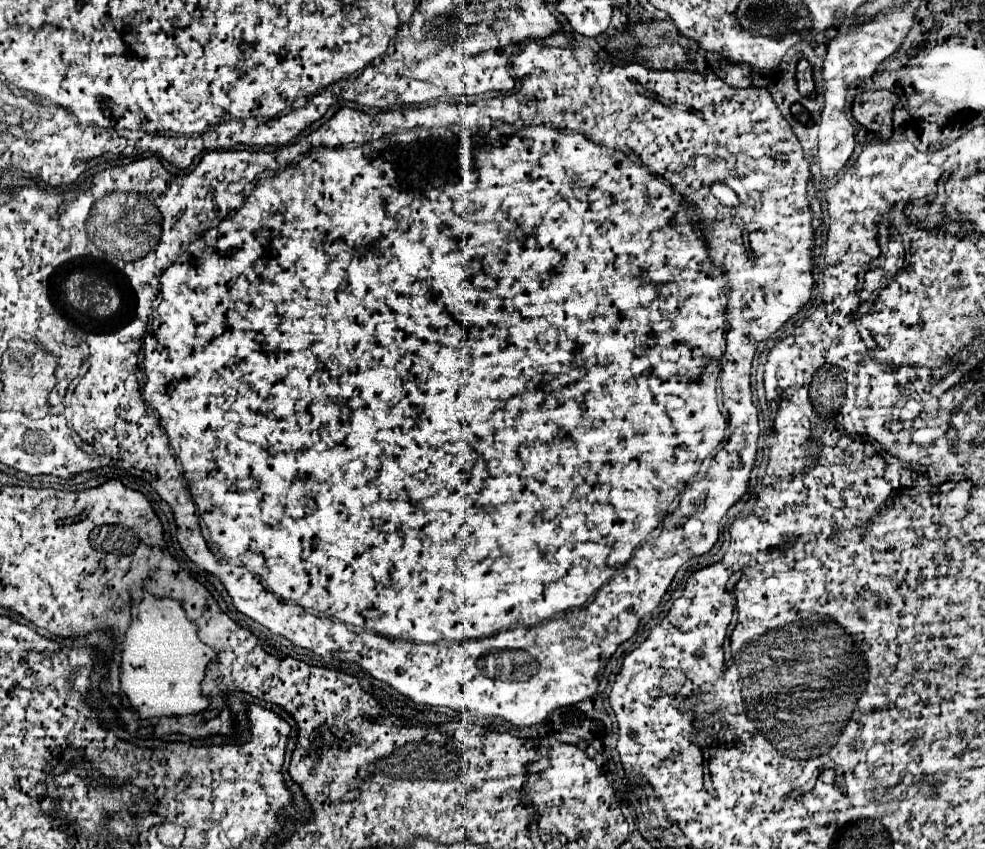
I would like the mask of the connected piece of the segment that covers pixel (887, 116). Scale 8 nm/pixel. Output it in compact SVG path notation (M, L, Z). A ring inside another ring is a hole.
M863 90L855 96L853 116L871 134L889 140L893 132L893 108L897 94L889 90Z

